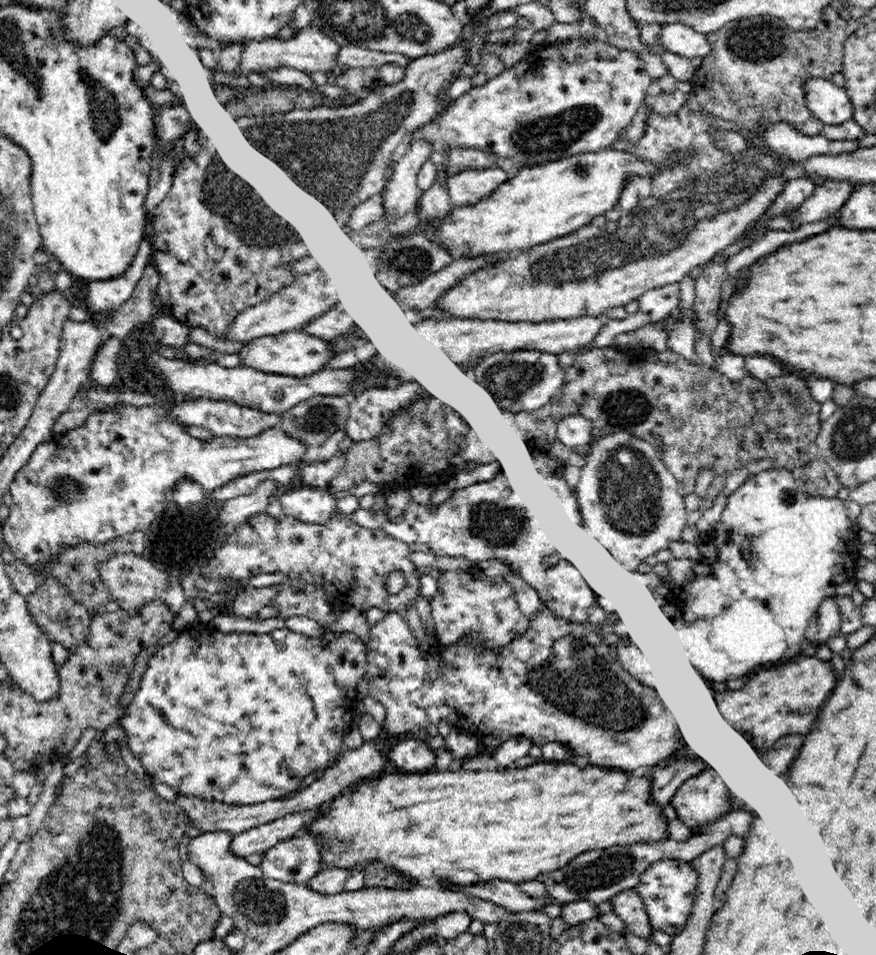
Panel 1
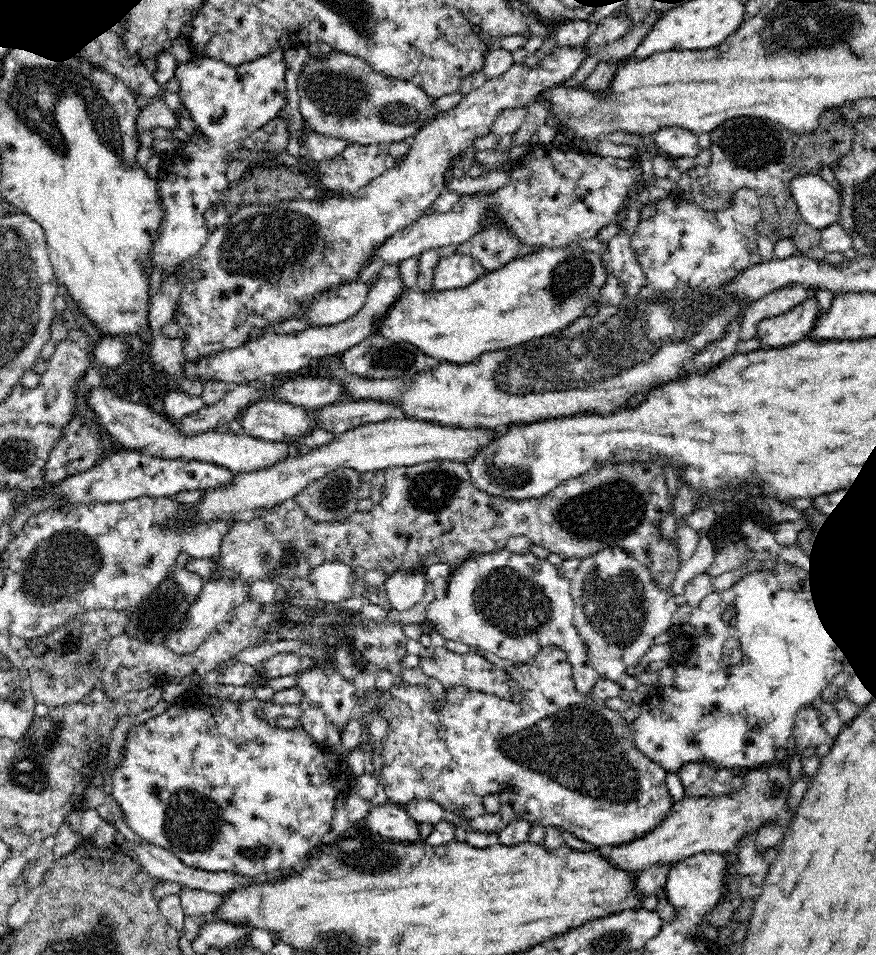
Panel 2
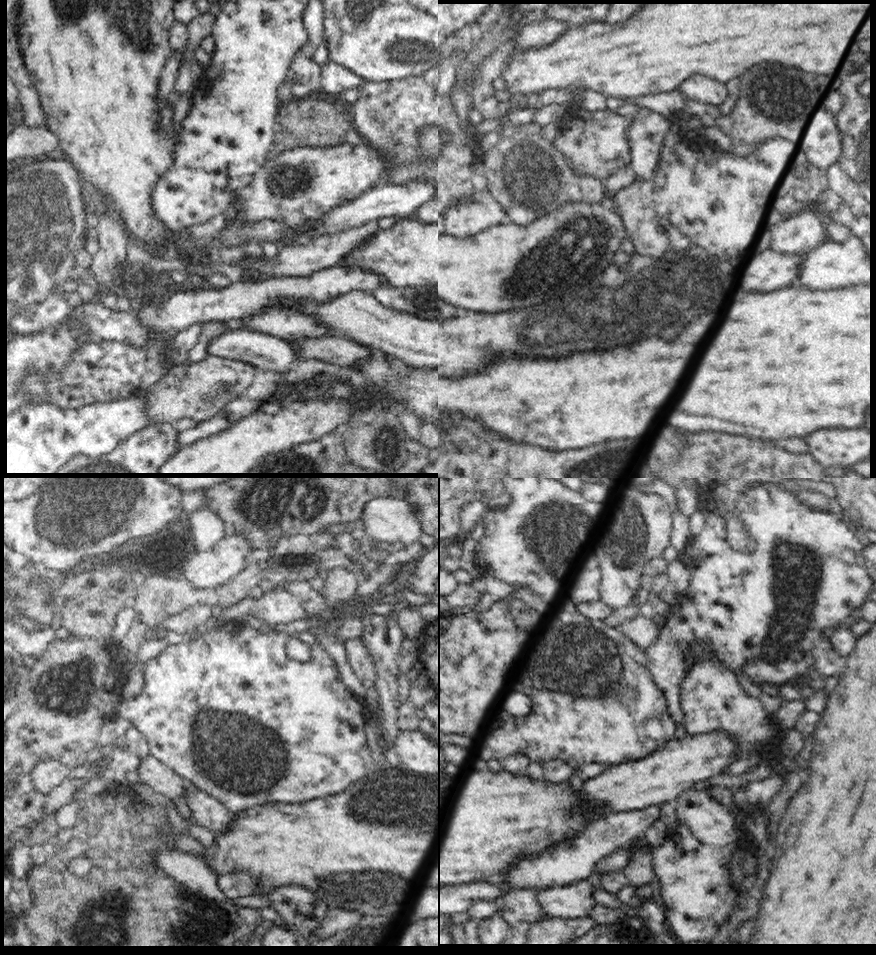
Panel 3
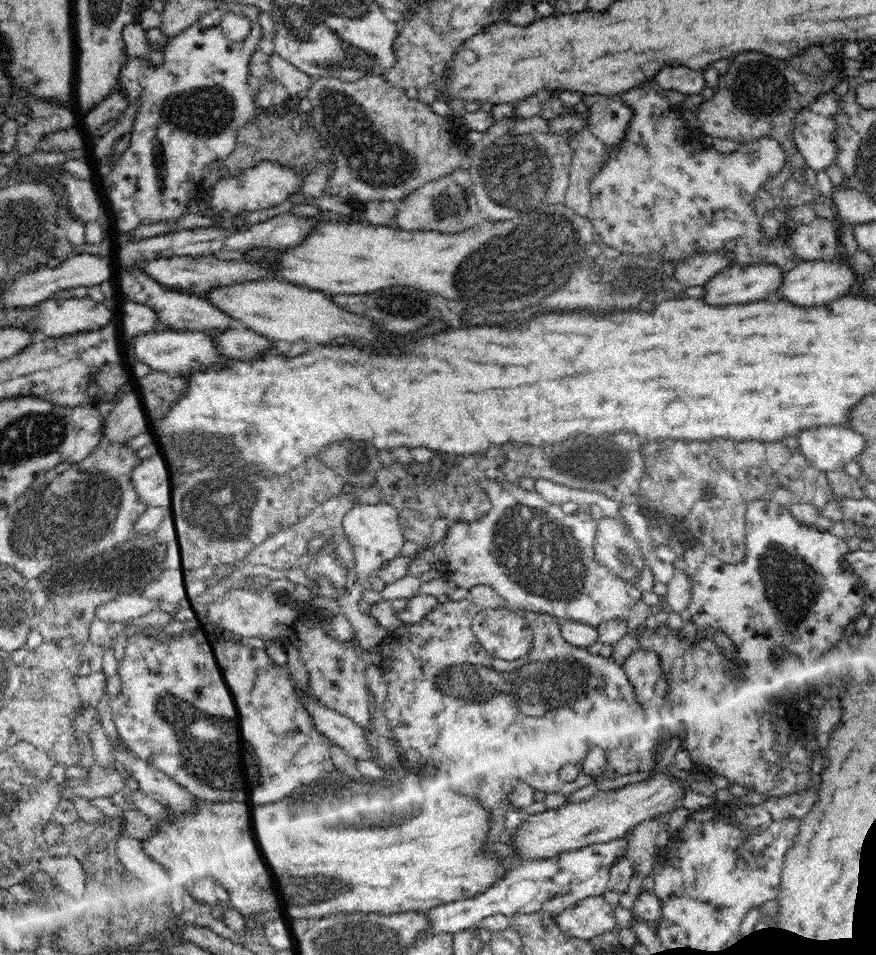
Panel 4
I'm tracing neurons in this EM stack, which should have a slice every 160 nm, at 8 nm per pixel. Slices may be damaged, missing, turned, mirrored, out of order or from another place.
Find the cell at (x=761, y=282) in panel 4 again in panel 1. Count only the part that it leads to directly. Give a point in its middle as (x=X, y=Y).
(x=831, y=196)

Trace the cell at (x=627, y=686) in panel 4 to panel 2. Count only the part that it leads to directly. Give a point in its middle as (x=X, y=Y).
(x=558, y=759)

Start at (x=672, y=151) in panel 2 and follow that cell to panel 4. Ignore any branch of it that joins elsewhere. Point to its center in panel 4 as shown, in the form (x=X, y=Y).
(x=678, y=79)

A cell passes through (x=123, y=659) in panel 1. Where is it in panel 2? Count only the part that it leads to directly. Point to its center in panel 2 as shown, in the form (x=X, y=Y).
(x=31, y=785)

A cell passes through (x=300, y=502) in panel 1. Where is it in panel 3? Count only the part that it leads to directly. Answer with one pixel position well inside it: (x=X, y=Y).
(x=387, y=520)

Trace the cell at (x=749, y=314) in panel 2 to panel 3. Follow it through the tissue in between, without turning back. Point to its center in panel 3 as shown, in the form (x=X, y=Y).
(x=801, y=234)

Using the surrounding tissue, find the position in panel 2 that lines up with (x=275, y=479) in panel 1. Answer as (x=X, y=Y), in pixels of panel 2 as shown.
(x=292, y=551)

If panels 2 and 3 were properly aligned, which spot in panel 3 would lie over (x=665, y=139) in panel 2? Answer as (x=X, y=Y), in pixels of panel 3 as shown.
(x=701, y=89)

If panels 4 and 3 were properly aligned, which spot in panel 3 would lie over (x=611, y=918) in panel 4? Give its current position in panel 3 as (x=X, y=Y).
(x=600, y=902)

